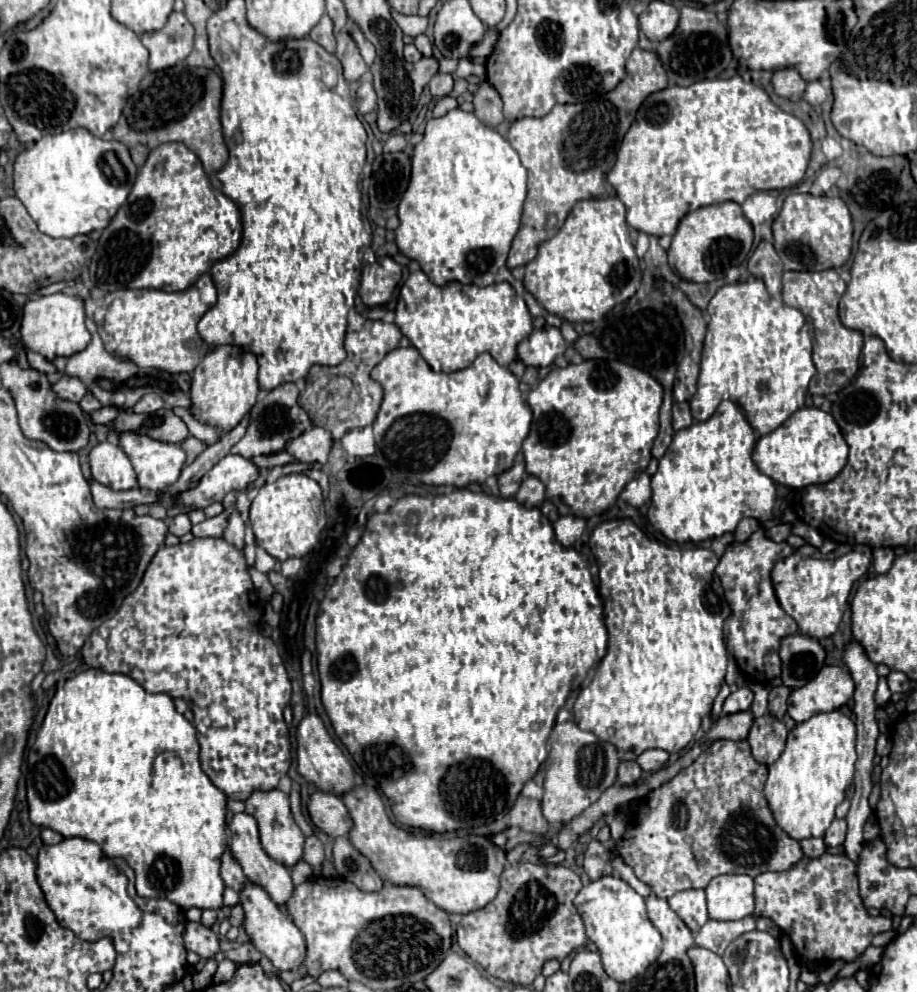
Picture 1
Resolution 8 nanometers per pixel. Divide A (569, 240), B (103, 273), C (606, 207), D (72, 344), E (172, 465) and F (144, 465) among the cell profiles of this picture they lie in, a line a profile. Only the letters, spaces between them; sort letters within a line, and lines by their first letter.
A C
B
D
E F

